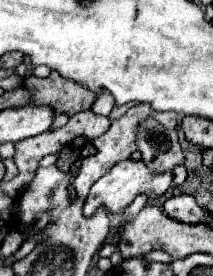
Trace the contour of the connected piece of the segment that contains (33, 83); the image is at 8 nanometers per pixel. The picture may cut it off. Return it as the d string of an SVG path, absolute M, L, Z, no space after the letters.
M51 72L47 78L27 76L25 86L33 90L33 104L49 104L55 112L75 114L81 110L89 110L95 92L83 88L83 84L73 84L73 80L61 78L57 72Z

